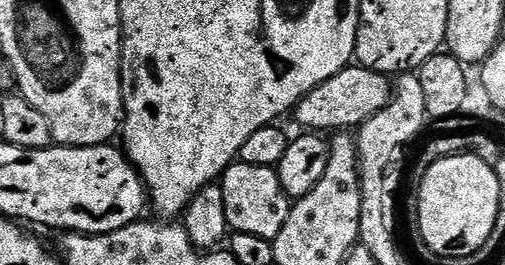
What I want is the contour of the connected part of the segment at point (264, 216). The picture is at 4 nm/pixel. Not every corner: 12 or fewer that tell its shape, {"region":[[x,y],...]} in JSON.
{"region":[[275,168],[223,171],[231,232],[274,242],[291,213]]}

